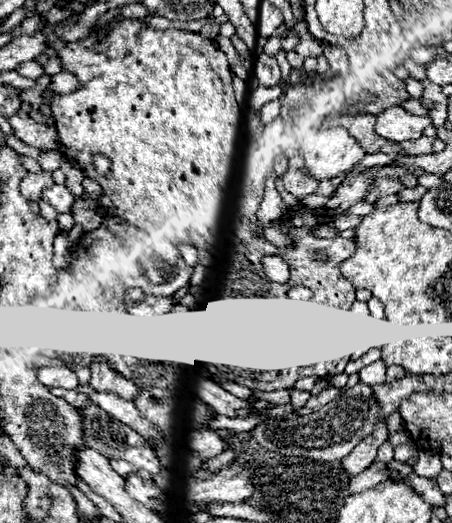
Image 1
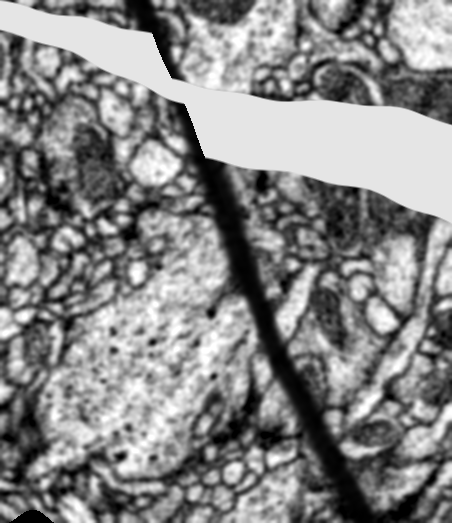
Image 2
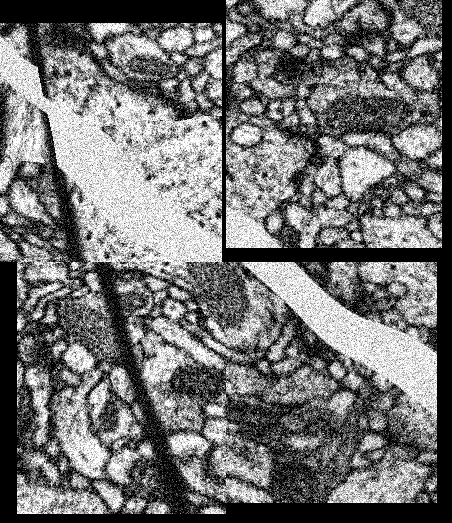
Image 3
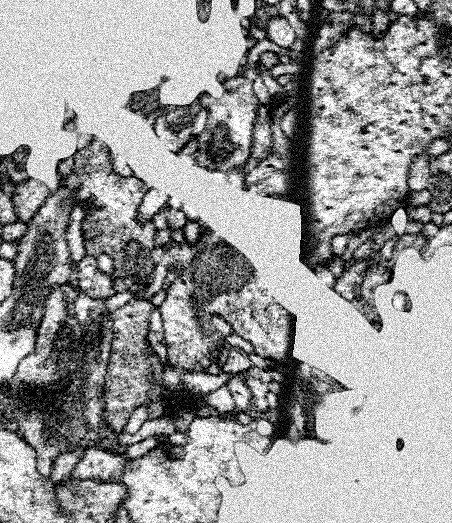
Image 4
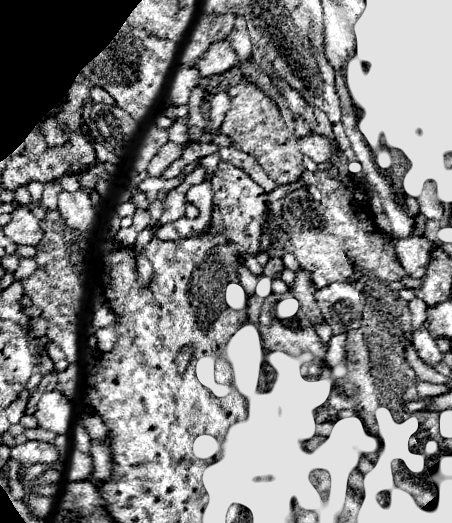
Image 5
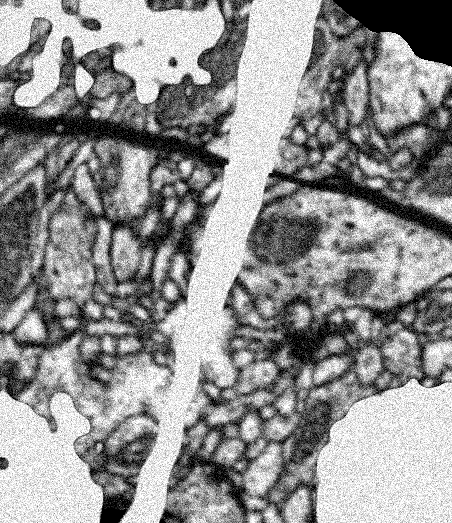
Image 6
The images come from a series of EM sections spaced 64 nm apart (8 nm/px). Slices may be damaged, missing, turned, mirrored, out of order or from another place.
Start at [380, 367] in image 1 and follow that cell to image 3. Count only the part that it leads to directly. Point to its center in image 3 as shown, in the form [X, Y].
[394, 321]

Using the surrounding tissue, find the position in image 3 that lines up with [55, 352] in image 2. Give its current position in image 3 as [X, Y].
[132, 84]

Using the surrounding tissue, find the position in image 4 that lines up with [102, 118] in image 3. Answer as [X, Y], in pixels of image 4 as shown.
[373, 141]

